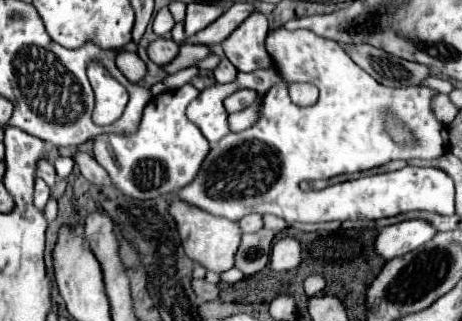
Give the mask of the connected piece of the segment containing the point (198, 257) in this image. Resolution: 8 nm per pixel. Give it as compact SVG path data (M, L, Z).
M177 198L171 200L169 214L173 216L173 220L177 224L181 246L191 260L201 264L205 270L211 270L217 274L221 274L233 266L233 256L235 256L235 252L239 248L239 240L241 240L237 222L231 222L221 216L209 216L207 212L203 212L191 204L183 204Z

